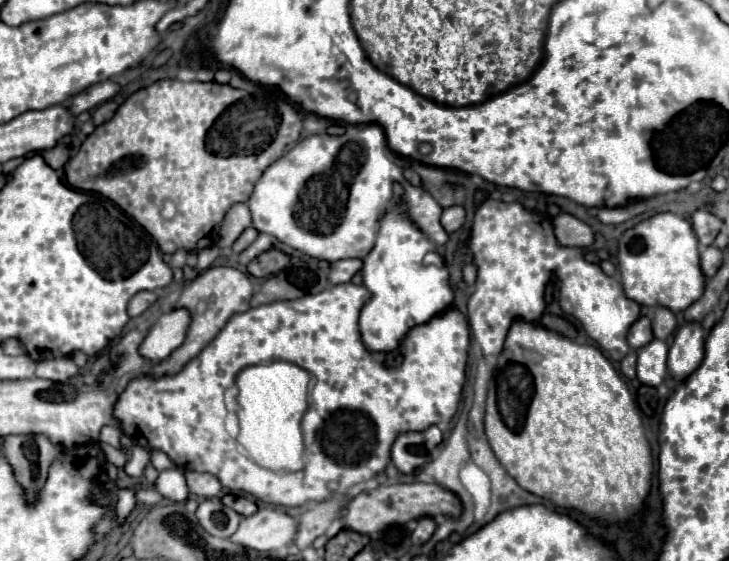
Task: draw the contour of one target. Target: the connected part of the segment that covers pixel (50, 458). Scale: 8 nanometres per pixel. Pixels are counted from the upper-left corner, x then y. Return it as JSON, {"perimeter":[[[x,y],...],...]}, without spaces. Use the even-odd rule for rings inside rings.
{"perimeter":[[[10,435],[4,439],[4,455],[14,469],[16,483],[24,489],[28,501],[34,501],[48,479],[48,469],[62,453],[46,437],[38,435]]]}

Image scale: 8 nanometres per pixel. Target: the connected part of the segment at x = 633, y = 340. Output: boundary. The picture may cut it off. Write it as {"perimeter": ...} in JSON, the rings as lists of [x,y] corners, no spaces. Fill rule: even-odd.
{"perimeter":[[[640,317],[628,331],[628,343],[630,343],[630,347],[634,351],[644,347],[644,345],[648,345],[652,339],[654,339],[654,335],[652,335],[652,321],[650,321],[650,317]]]}

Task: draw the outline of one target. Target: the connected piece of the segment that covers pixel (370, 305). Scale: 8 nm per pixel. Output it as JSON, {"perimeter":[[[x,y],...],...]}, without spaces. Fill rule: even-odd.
{"perimeter":[[[396,203],[396,207],[386,211],[380,219],[376,245],[364,259],[362,267],[364,285],[372,293],[370,301],[360,311],[362,341],[370,351],[384,353],[388,365],[400,361],[398,347],[414,325],[430,321],[454,301],[448,283],[448,270],[422,263],[424,255],[436,249],[434,243],[410,223],[410,219],[404,215],[404,211],[400,211],[400,207],[402,205]]]}

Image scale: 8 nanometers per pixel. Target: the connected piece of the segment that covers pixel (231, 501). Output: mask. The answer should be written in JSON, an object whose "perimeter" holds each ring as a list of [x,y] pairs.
{"perimeter":[[[226,495],[222,501],[224,501],[226,505],[230,505],[230,509],[234,509],[236,513],[240,513],[240,515],[244,515],[244,517],[250,517],[250,515],[254,515],[254,513],[258,511],[256,501],[248,499],[248,497],[244,497],[244,495]]]}

